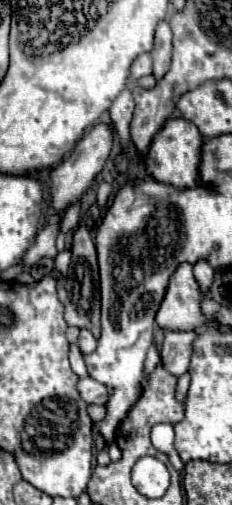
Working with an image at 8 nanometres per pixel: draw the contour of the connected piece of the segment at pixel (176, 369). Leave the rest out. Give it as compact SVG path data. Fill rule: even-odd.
M167 331L165 333L165 341L161 347L161 361L177 377L189 369L195 337L197 337L195 331Z

